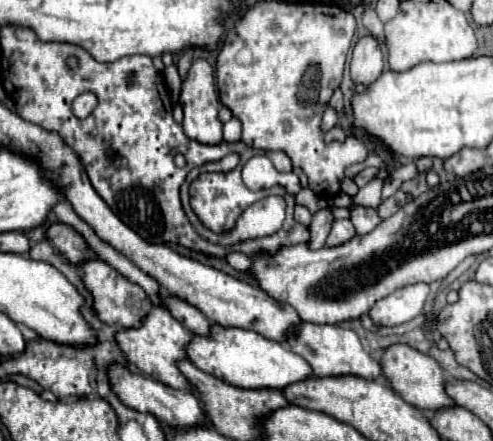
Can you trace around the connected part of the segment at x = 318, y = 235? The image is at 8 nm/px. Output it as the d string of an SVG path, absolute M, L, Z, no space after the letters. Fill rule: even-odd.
M320 209L320 211L316 211L314 215L312 215L312 221L310 221L310 235L312 235L312 239L310 239L310 247L312 249L320 249L324 243L326 243L326 237L328 237L328 233L330 233L330 227L332 227L332 223L334 223L334 215L332 215L332 209Z

